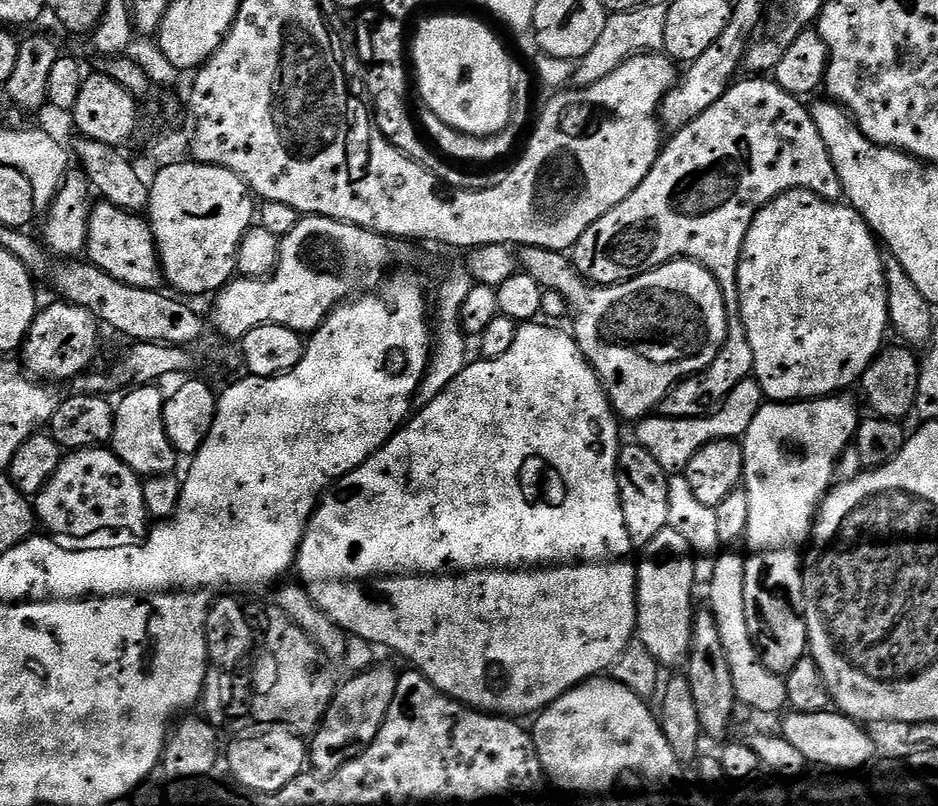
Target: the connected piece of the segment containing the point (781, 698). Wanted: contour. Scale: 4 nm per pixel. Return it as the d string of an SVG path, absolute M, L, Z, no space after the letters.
M721 551L715 557L713 580L706 585L707 607L718 624L722 638L722 650L726 650L726 662L730 662L730 678L734 681L734 694L741 705L756 712L776 712L786 704L786 680L779 672L772 672L759 658L750 638L750 626L746 626L744 605L744 556L741 553Z

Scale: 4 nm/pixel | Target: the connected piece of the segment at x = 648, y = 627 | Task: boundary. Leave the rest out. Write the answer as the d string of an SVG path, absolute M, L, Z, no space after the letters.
M670 527L658 530L650 538L648 544L643 545L641 556L638 556L636 569L636 630L638 640L650 650L650 654L661 665L676 664L687 657L692 637L692 588L697 587L694 576L694 557L692 548L687 544L686 538L676 529Z

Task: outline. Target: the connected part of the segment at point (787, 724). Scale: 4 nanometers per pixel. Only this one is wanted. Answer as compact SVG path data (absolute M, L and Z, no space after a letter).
M821 710L819 712L798 712L789 711L789 716L781 722L779 731L786 738L786 742L791 742L797 747L798 752L804 756L805 761L810 765L822 764L828 770L844 770L840 768L860 768L872 756L872 740L863 732L861 725L850 716L845 716L839 710Z

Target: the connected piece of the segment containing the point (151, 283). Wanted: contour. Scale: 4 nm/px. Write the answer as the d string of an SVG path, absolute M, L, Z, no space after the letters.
M100 202L97 208L95 205L89 211L86 256L90 263L110 274L110 278L118 278L118 282L153 290L165 283L164 273L160 270L160 255L156 253L156 239L147 219L113 204Z

